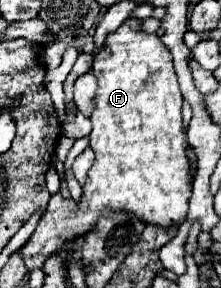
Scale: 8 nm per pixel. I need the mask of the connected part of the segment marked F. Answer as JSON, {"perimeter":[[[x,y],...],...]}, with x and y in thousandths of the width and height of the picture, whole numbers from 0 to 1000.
{"perimeter":[[[570,66],[525,115],[480,128],[471,170],[425,198],[416,253],[443,274],[443,330],[434,378],[407,406],[425,441],[407,469],[407,517],[434,531],[434,559],[398,594],[362,698],[290,691],[271,670],[231,681],[199,753],[90,872],[127,941],[190,934],[217,892],[308,865],[344,830],[389,823],[398,802],[434,788],[443,760],[498,733],[570,733],[670,781],[724,788],[805,788],[851,760],[878,573],[842,538],[851,476],[824,427],[824,323],[787,253],[778,191],[706,122],[670,122],[624,94],[624,66]]]}

